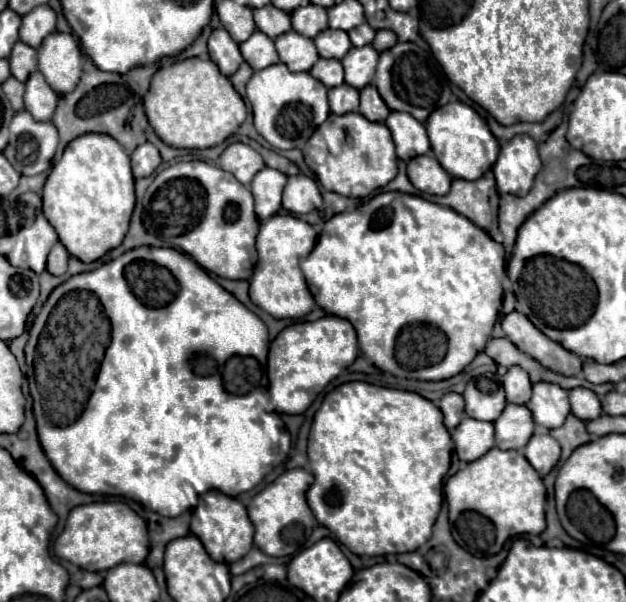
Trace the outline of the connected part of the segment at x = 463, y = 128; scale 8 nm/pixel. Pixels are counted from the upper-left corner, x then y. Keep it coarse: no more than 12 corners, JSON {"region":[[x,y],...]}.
{"region":[[454,101],[432,111],[428,139],[442,167],[482,177],[498,141],[482,117]]}

